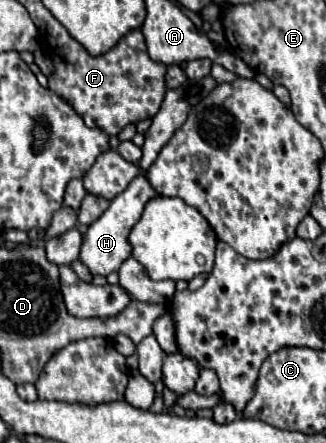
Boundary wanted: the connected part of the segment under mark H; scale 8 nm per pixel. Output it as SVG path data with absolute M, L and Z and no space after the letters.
M141 171L131 181L131 185L111 201L109 209L101 215L101 219L97 219L97 223L89 225L89 229L85 231L85 243L81 247L79 261L83 261L89 267L91 275L105 275L107 277L111 271L117 271L121 267L121 263L133 253L133 247L129 243L129 233L135 227L135 223L141 219L145 205L155 197L159 197L159 193L151 187L149 179Z

